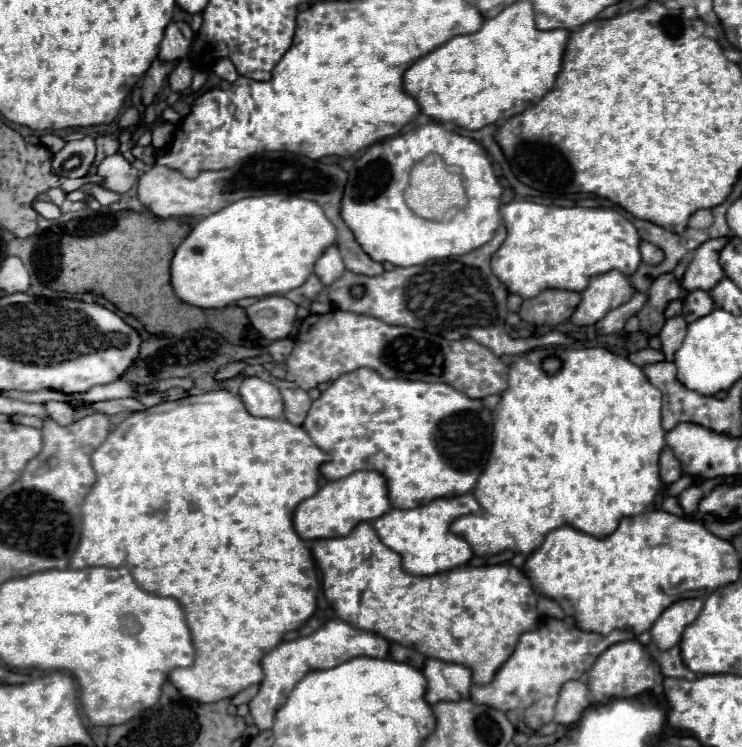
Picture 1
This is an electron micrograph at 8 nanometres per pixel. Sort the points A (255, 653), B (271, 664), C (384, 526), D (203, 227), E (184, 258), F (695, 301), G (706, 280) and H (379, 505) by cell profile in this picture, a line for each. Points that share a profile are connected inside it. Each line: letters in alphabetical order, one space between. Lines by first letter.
A
B
C
D E
F
G
H

